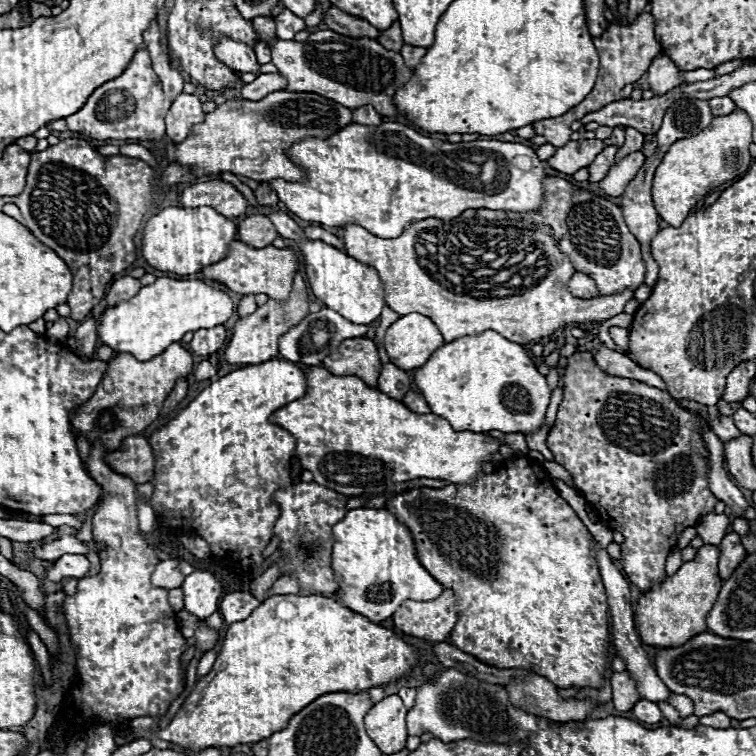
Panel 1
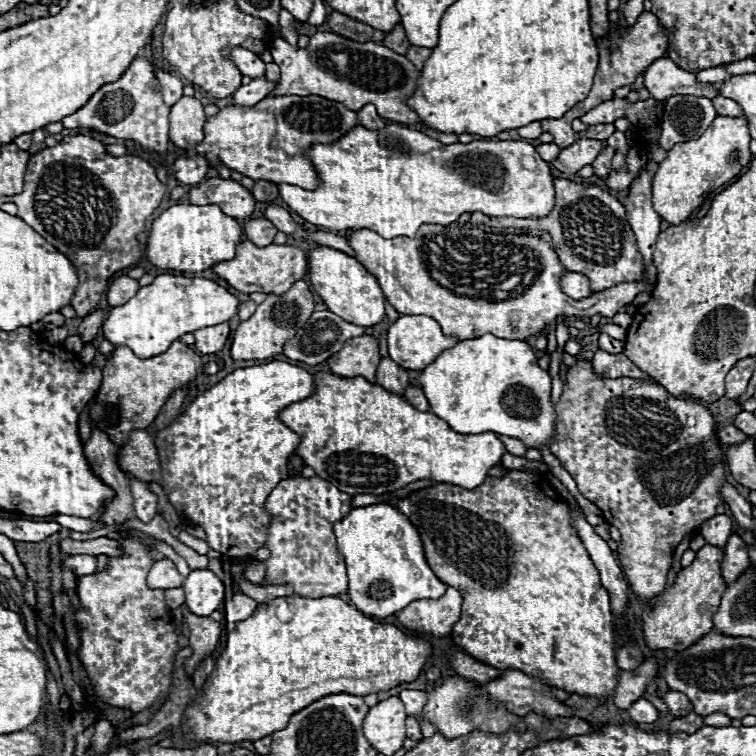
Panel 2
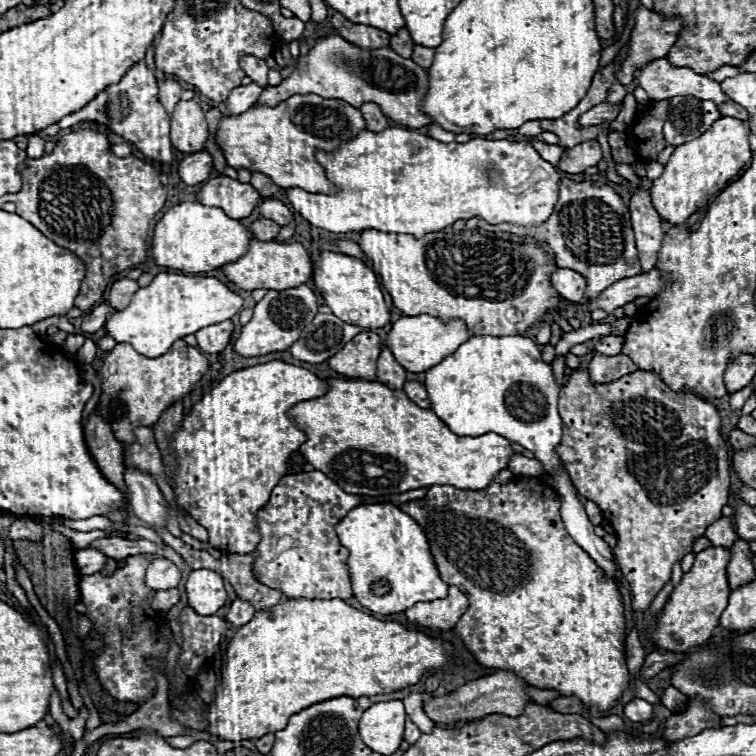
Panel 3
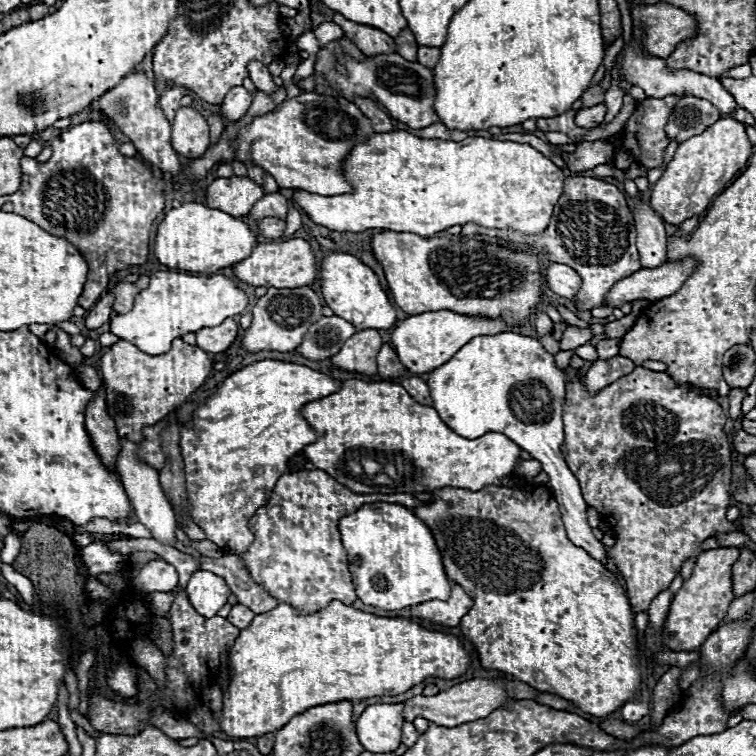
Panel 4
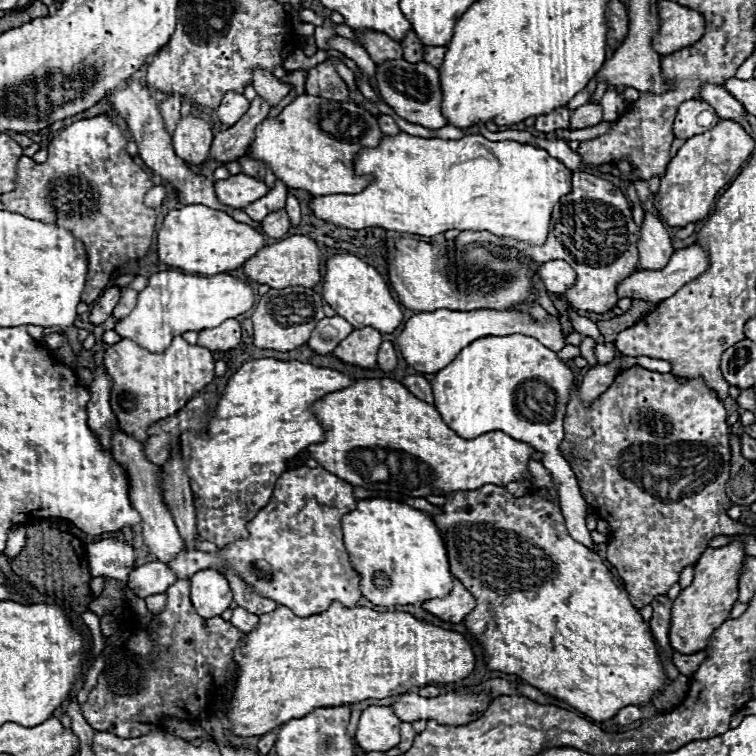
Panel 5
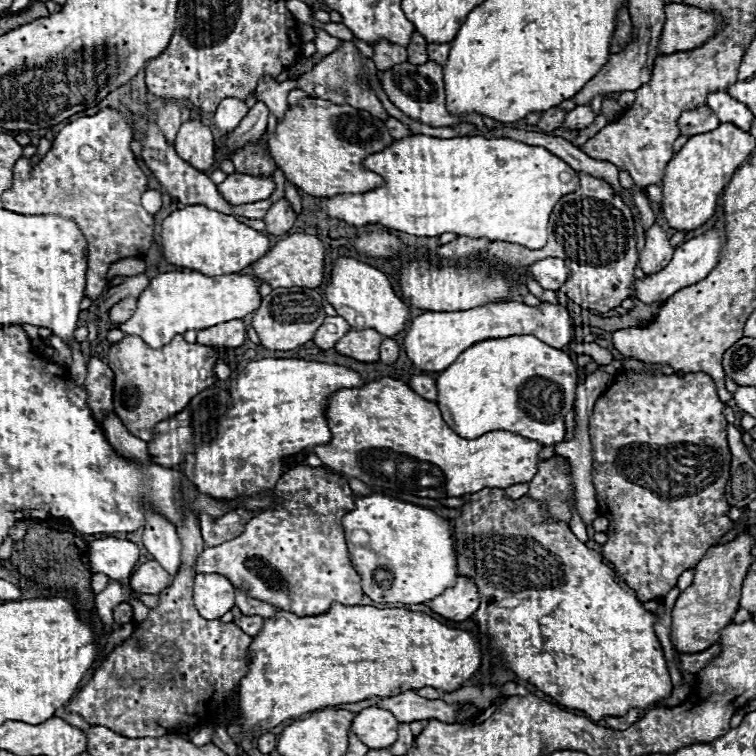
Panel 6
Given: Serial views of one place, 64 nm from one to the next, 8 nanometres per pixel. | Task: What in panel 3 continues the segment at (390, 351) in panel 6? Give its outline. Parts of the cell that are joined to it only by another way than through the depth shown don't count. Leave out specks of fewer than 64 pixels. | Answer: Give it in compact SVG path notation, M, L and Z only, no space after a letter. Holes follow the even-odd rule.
M382 348L378 358L378 382L390 386L390 388L402 388L406 382L406 370L396 362L394 354L388 348Z

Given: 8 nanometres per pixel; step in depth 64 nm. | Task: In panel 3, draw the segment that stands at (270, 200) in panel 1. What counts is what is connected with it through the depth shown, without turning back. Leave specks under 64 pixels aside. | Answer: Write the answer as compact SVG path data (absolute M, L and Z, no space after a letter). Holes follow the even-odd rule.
M252 172L252 186L262 194L262 198L270 198L270 196L274 196L278 190L280 190L280 186L276 186L274 182L272 182L272 178L268 178L266 174L262 174L262 172Z

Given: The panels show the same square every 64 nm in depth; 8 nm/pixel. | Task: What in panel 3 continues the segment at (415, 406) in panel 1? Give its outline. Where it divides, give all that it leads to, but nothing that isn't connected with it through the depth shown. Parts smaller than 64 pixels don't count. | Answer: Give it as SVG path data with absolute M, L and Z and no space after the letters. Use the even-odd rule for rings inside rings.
M410 380L404 384L404 392L408 394L408 398L412 402L416 402L420 408L430 408L430 402L428 402L428 394L426 394L426 388L424 384L416 382L416 380Z

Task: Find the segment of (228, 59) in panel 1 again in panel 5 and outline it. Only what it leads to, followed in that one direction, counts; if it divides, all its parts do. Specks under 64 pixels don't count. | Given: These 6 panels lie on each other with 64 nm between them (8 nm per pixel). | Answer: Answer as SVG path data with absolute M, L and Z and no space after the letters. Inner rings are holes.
M254 70L254 88L256 88L258 96L264 98L274 108L292 90L292 84L280 82L274 74L270 74L266 70Z

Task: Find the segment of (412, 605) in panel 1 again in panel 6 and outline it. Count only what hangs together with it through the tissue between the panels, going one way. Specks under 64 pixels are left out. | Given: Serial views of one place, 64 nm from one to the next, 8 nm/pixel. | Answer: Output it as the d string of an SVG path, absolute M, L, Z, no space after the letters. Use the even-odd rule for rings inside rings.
M460 576L452 588L446 588L438 598L430 600L428 606L448 620L462 622L478 610L480 592L468 576Z

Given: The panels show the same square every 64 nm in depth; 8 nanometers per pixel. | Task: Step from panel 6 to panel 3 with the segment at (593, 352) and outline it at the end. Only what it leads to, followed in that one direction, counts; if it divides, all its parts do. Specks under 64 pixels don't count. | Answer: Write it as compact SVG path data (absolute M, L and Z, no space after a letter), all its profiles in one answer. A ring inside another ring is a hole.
M604 336L602 340L594 346L594 350L596 352L600 352L600 354L604 354L604 356L616 356L616 354L620 354L620 350L622 350L622 338L620 336Z

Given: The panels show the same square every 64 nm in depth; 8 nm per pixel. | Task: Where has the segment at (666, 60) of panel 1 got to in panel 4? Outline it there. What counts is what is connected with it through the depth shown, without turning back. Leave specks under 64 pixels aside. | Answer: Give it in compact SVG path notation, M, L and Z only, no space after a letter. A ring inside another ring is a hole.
M632 38L624 50L622 50L622 58L618 62L618 76L622 82L630 82L632 86L638 86L646 92L646 96L650 98L664 98L664 96L670 96L670 94L694 94L696 98L706 98L710 102L714 102L714 106L718 108L718 112L722 116L730 116L738 104L734 102L732 94L724 90L724 86L720 84L720 80L716 78L708 78L708 76L702 76L702 74L696 74L696 72L670 72L666 68L666 62L662 58L656 58L656 56L650 56L646 54L642 48L640 48L640 40Z

